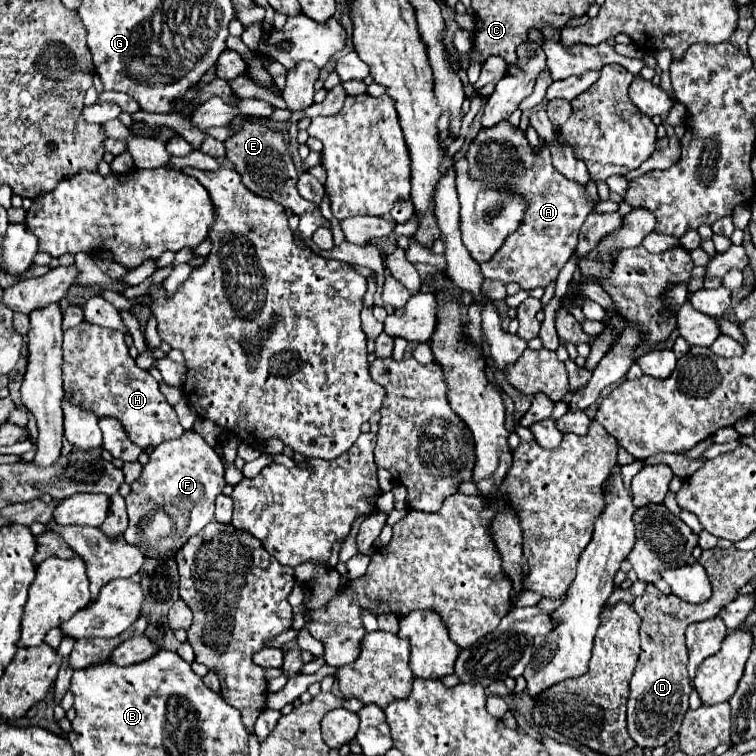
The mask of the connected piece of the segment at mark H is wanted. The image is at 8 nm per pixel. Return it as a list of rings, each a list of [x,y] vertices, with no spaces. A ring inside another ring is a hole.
[[[82,321],[76,327],[70,327],[64,331],[64,367],[62,367],[62,377],[64,377],[64,393],[66,399],[72,405],[78,405],[84,411],[94,413],[96,417],[114,417],[122,423],[128,439],[136,443],[140,449],[146,449],[150,445],[160,445],[162,441],[176,439],[184,433],[184,427],[178,421],[178,415],[174,407],[166,401],[164,393],[158,387],[158,381],[144,369],[136,365],[136,361],[128,353],[128,345],[124,341],[124,333],[118,329],[104,329],[98,325],[92,325],[88,321]]]

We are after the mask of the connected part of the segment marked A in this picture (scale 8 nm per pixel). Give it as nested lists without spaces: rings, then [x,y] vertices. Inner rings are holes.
[[[508,121],[494,127],[482,127],[470,143],[466,161],[470,179],[492,189],[508,189],[526,201],[526,213],[518,229],[506,237],[490,261],[480,265],[484,279],[502,283],[514,281],[522,289],[546,287],[570,259],[572,249],[578,245],[580,227],[592,211],[592,201],[586,189],[568,181],[554,169],[548,147],[542,145],[538,153],[532,153],[526,133]]]

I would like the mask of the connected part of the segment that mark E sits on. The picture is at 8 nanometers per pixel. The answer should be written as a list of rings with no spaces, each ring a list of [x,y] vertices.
[[[236,115],[228,123],[228,127],[232,129],[234,135],[224,141],[226,157],[234,163],[234,169],[238,171],[238,175],[242,177],[246,187],[250,187],[260,197],[268,197],[268,199],[278,201],[280,205],[284,205],[286,209],[290,209],[296,215],[302,215],[302,213],[308,213],[308,211],[310,213],[320,211],[320,205],[308,203],[298,193],[298,187],[296,187],[298,171],[292,163],[292,157],[288,155],[288,151],[284,147],[282,133],[268,129],[260,121],[250,121],[248,115]]]

